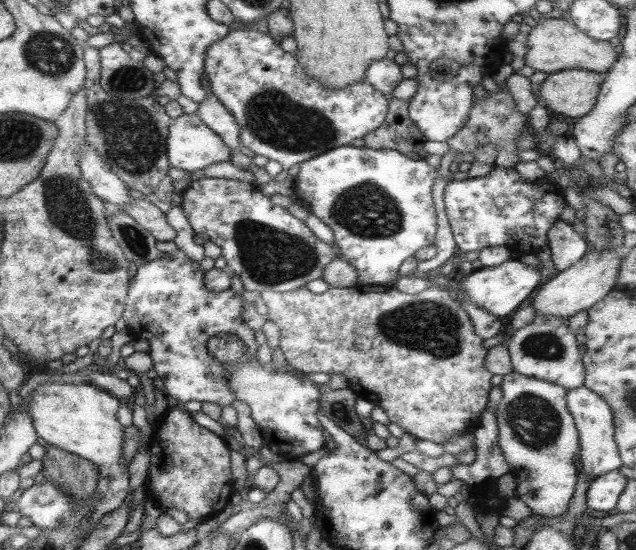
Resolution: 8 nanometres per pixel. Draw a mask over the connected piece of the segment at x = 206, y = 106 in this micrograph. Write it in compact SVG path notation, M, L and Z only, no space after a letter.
M204 73L201 76L201 85L202 89L207 93L197 103L197 109L194 113L207 128L219 136L219 139L229 147L229 150L234 149L240 142L239 127L235 123L233 115L219 103L219 100L215 99L215 95L210 91L208 76L205 76Z

